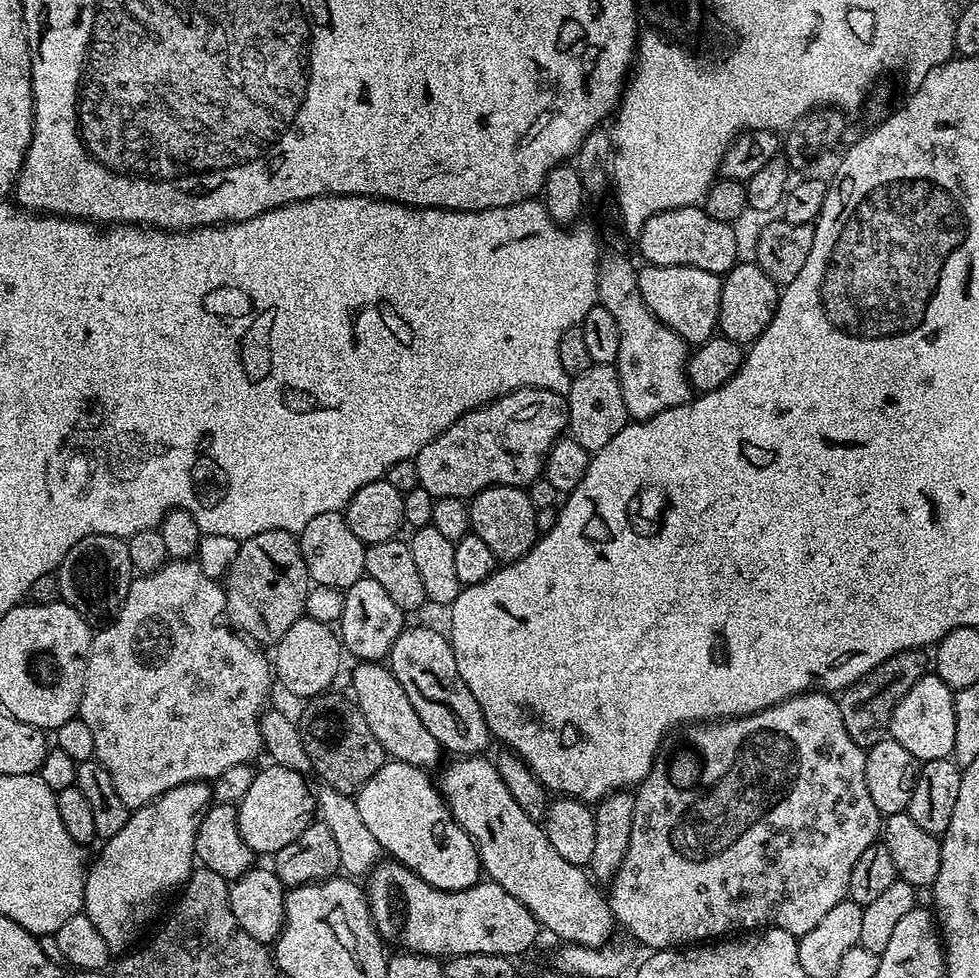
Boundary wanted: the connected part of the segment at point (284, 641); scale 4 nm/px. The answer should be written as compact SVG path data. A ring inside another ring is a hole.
M303 615L286 634L274 645L274 676L292 696L306 696L313 698L321 693L327 693L336 675L340 672L340 656L342 645L337 629L330 624L314 622L310 617Z

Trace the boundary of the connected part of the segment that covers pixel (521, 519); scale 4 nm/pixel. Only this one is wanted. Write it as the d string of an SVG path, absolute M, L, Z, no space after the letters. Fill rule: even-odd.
M497 484L494 488L483 488L471 497L468 505L470 514L471 535L482 538L490 550L494 550L497 561L511 562L519 556L525 556L538 539L536 532L536 516L538 510L530 502L524 488L511 488L505 484Z

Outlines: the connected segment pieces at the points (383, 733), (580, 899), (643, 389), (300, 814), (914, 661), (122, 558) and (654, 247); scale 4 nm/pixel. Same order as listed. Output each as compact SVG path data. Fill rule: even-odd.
M360 662L355 666L351 695L370 726L371 733L381 743L382 750L393 760L401 760L415 768L432 770L442 755L440 743L434 734L430 734L430 730L426 730L426 726L422 726L422 718L418 718L414 706L410 706L410 698L406 698L406 690L402 690L402 682L394 678L391 667L380 662Z
M483 755L466 756L453 759L453 764L438 776L438 789L452 817L470 834L474 846L480 855L480 867L483 875L491 883L502 886L506 894L514 894L530 914L540 923L545 933L553 932L564 944L581 944L587 948L603 948L613 939L612 928L617 927L616 918L612 915L612 907L608 905L605 893L599 892L591 875L581 865L566 862L560 857L558 850L550 846L543 827L531 820L529 815L518 806L514 797L502 782L495 763Z
M605 255L600 261L600 273L596 283L596 298L598 303L618 322L618 358L616 359L616 373L618 382L622 386L622 402L626 402L626 410L633 421L649 420L667 408L688 403L694 389L688 382L688 357L690 348L686 341L673 328L666 327L660 319L642 302L642 294L638 290L636 281L637 269L624 256Z
M273 763L253 775L250 790L241 796L236 817L242 838L253 854L274 854L282 846L290 846L306 826L314 823L316 798L313 785L308 785L305 773L286 769Z
M913 650L886 658L882 666L878 666L873 672L861 678L857 684L851 684L839 693L838 703L842 714L842 726L846 726L846 734L850 734L850 738L859 748L865 750L873 748L878 741L888 736L894 706L898 706L898 702L907 694L910 686L914 686L914 682L918 682L926 675L924 655L923 651Z
M87 536L62 558L58 569L60 600L89 621L107 621L122 606L134 579L127 539L119 536Z
M703 207L671 208L654 214L640 228L640 256L645 265L653 264L659 268L686 266L723 274L738 263L736 230L731 224L710 218Z

